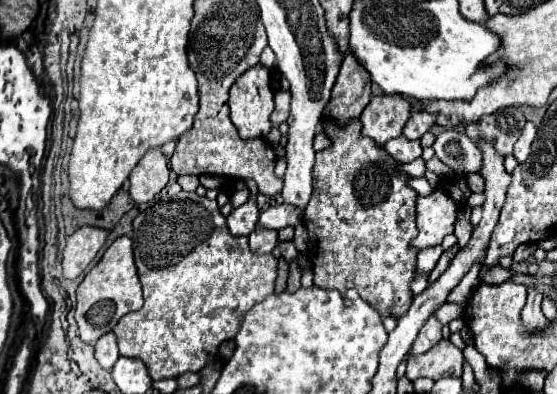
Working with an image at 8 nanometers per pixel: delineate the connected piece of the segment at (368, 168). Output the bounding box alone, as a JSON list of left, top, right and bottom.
[303,118,419,318]

